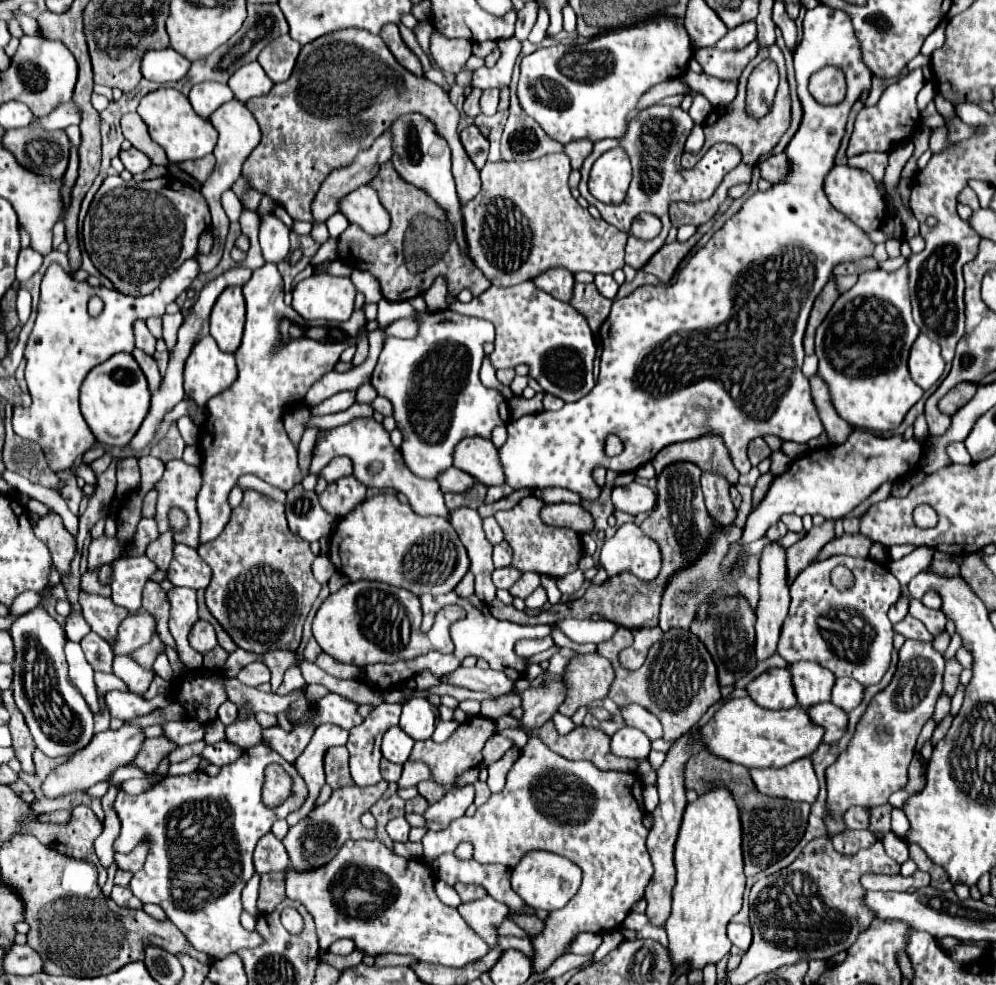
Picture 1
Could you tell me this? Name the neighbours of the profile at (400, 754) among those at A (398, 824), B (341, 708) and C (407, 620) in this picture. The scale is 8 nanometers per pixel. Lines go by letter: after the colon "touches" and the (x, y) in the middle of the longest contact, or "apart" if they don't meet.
A: apart
B: apart
C: apart

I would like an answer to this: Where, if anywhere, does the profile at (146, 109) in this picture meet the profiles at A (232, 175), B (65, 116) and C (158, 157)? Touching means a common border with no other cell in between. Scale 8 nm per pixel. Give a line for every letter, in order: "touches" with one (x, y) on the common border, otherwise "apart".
A: touches (217, 133)
B: apart
C: touches (152, 138)

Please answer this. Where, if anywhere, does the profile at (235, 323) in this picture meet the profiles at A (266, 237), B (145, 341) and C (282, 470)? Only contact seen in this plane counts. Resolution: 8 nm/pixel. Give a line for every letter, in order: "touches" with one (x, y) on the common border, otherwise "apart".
A: apart
B: apart
C: touches (245, 320)

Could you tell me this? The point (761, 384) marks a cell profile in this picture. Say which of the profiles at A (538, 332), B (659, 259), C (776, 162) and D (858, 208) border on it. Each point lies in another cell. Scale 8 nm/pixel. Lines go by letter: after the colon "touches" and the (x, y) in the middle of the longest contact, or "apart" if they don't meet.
A: touches (582, 396)
B: touches (680, 265)
C: touches (789, 170)
D: touches (836, 208)

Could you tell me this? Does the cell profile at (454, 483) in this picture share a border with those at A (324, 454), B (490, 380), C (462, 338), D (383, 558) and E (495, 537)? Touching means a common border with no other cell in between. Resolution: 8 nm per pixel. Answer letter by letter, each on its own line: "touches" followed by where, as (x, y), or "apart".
A: touches (439, 486)
B: apart
C: touches (443, 470)
D: apart
E: apart

